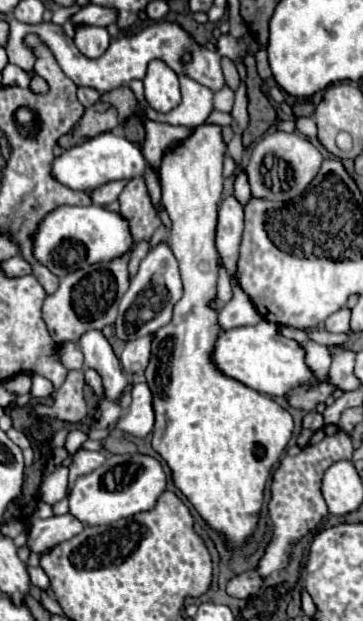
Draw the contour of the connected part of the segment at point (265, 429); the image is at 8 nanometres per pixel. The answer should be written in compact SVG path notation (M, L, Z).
M212 122L196 126L190 136L180 140L178 146L170 146L164 150L160 164L162 204L172 220L170 248L174 250L174 256L180 266L184 296L174 308L172 322L162 326L154 336L152 358L146 368L146 382L152 390L156 412L152 448L170 466L174 486L190 500L190 504L208 522L208 526L220 536L224 536L226 548L232 552L238 546L244 546L258 526L264 502L264 486L268 482L272 466L278 462L292 438L294 420L270 396L222 376L210 360L218 336L218 322L216 312L210 310L208 302L216 298L218 252L214 246L214 230L216 210L222 198L222 164L226 150L228 148L222 136L222 126Z

